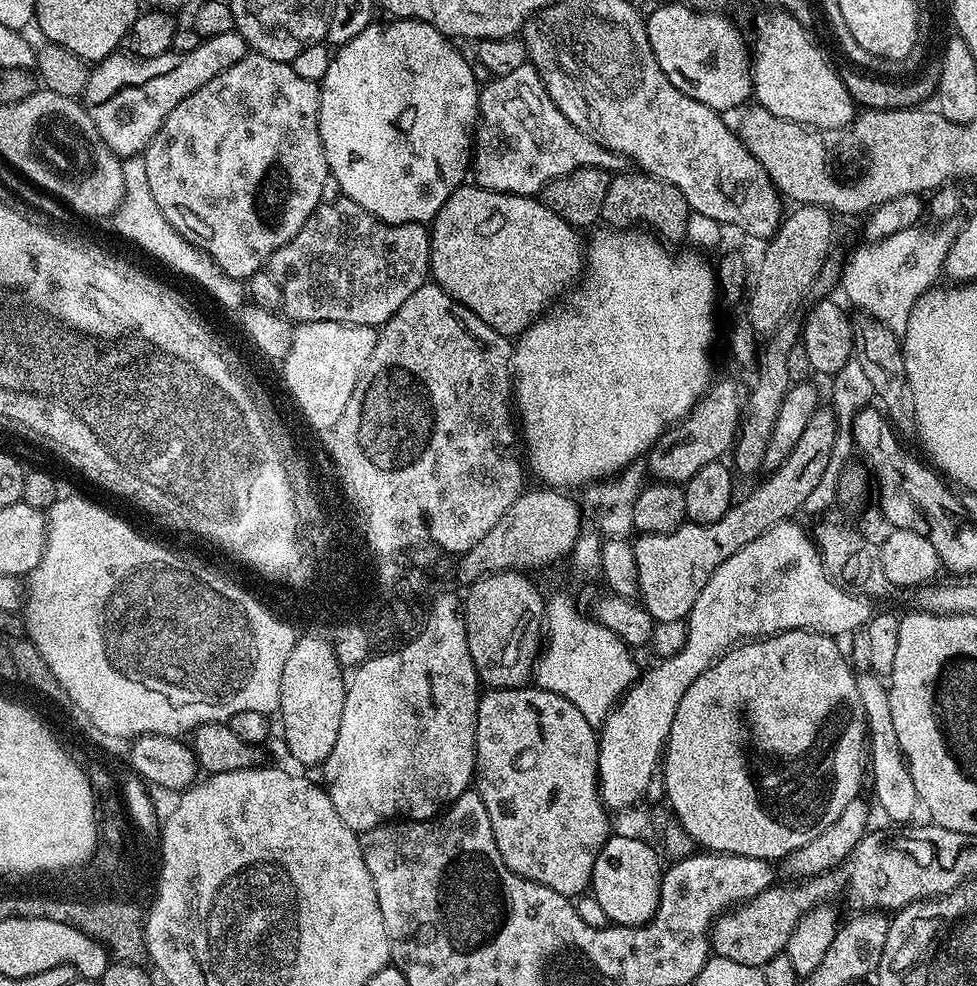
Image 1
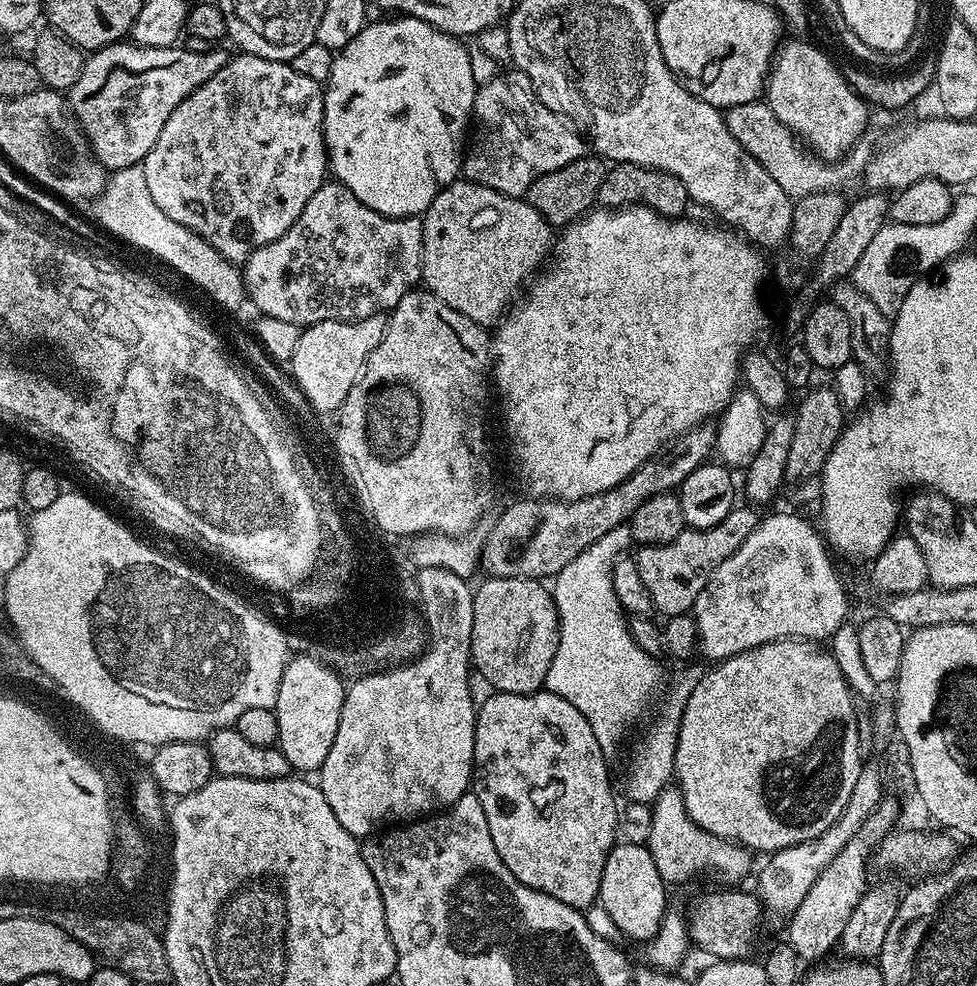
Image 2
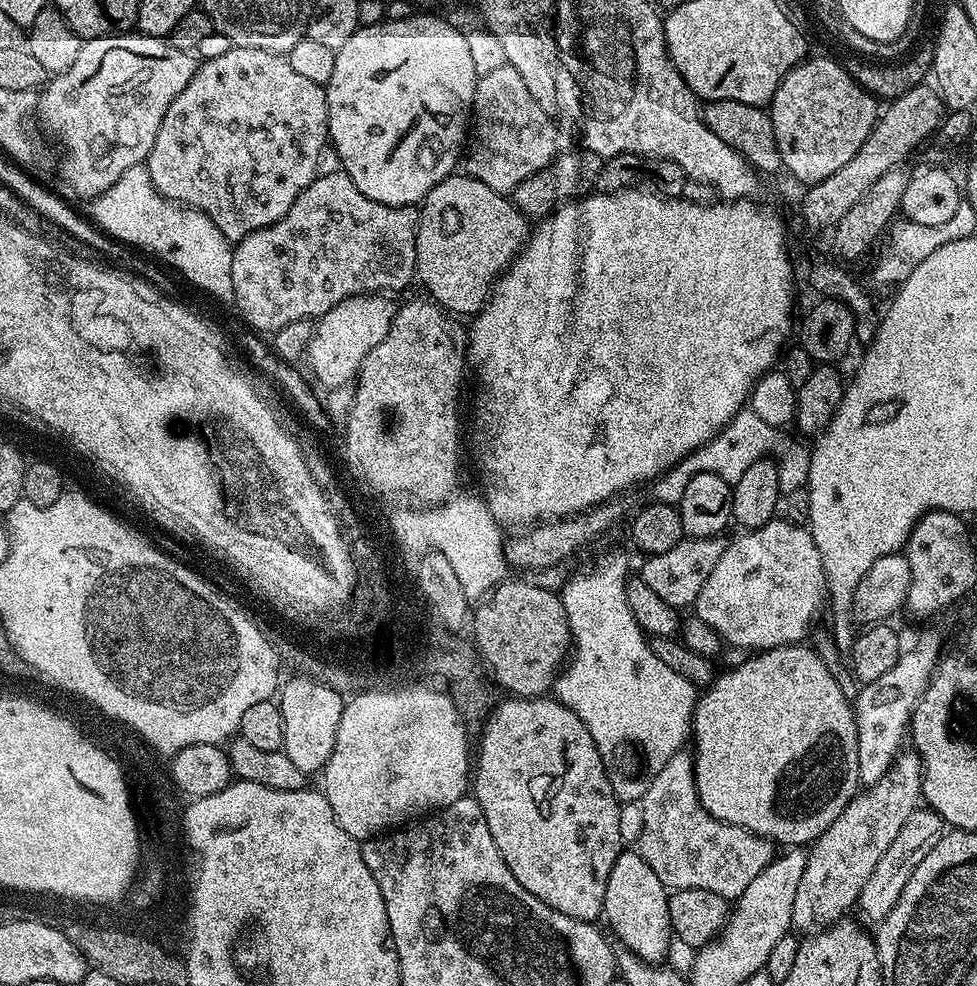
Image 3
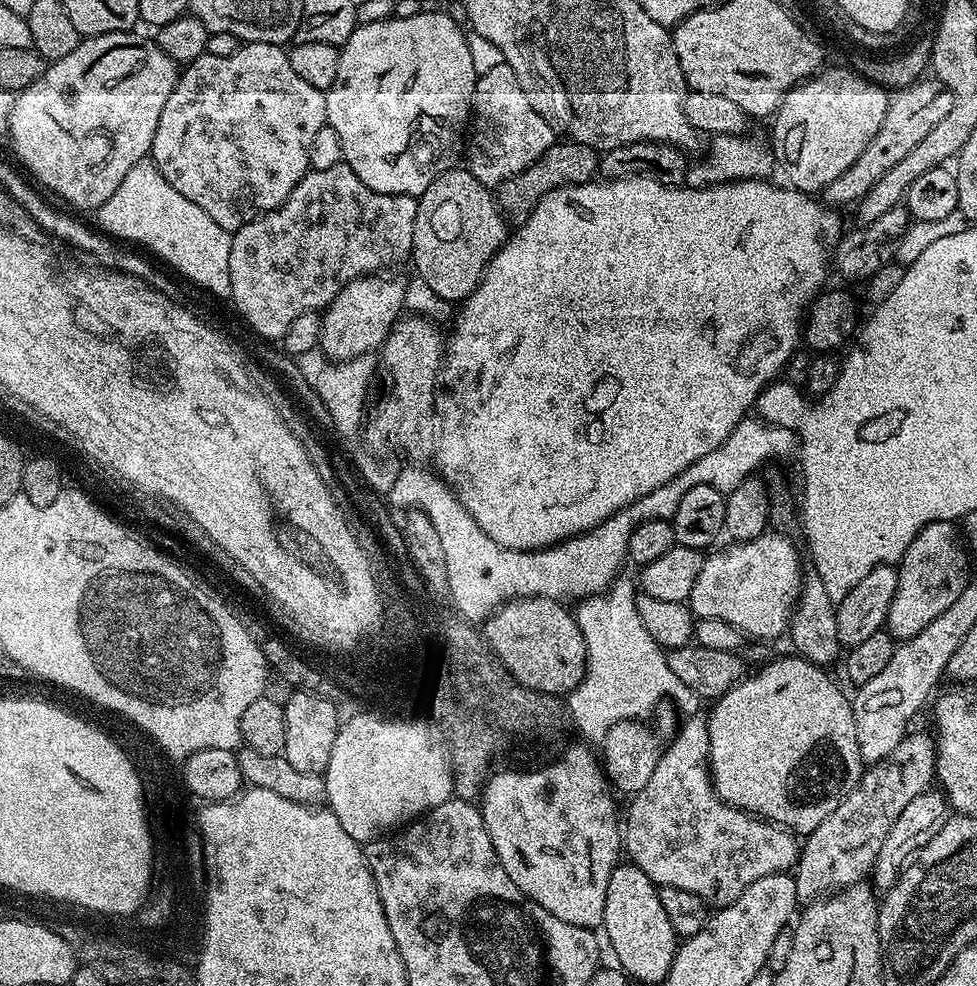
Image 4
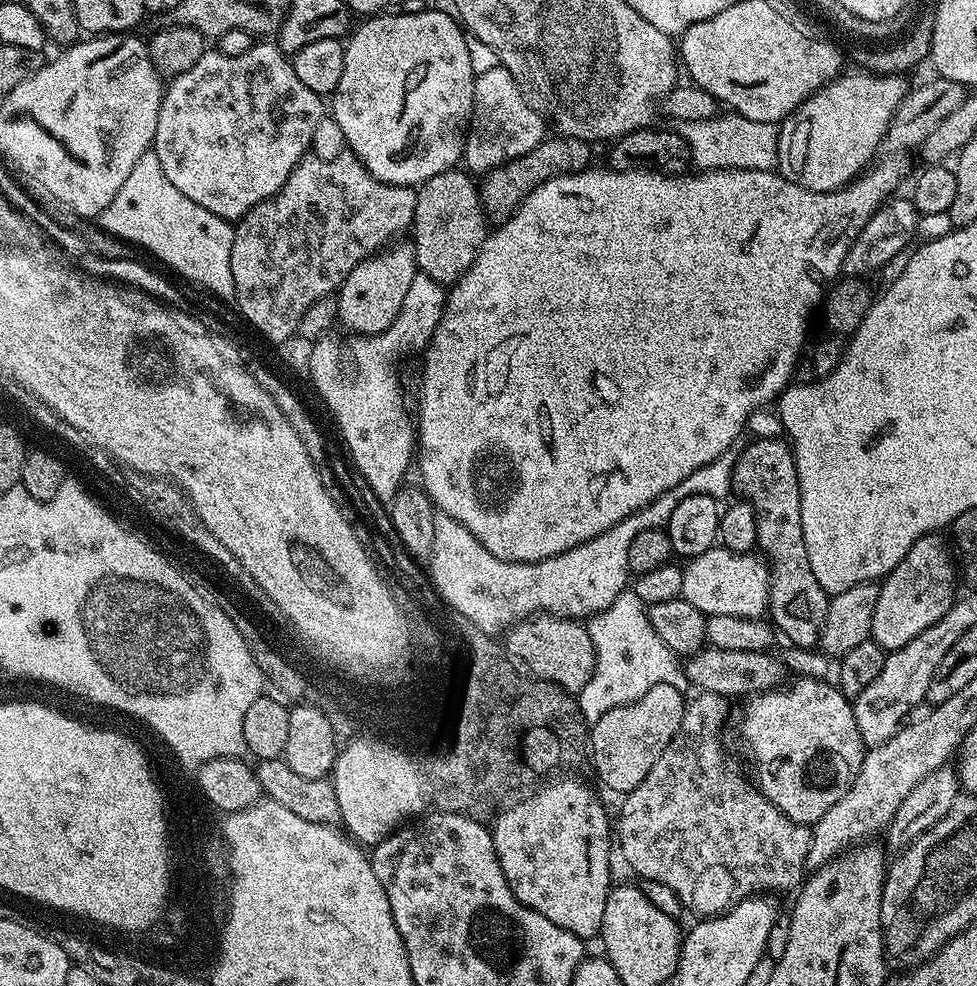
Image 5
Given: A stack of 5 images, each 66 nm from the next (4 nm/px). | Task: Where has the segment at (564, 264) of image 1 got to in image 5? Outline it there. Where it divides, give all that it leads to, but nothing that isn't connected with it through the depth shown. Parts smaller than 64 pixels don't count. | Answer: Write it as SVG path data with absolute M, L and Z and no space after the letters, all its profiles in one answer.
M459 171L436 172L424 185L419 185L410 229L410 240L416 249L417 269L443 286L451 286L463 276L490 235L490 221L484 214L477 181L467 171Z

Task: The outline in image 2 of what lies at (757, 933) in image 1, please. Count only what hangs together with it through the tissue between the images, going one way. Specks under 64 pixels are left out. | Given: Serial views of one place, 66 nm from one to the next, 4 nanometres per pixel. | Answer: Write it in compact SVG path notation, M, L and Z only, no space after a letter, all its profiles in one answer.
M751 891L704 892L686 911L688 939L716 960L746 960L753 955L752 943L760 928L762 905Z

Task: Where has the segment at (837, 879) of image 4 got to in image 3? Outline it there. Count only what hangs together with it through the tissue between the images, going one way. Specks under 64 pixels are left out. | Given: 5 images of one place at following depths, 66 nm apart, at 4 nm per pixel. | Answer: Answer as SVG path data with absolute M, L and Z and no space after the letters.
M901 751L888 773L878 783L853 796L852 801L842 810L842 814L838 814L838 818L830 822L828 829L811 845L802 882L798 882L798 894L794 894L792 928L797 933L811 934L826 928L830 924L835 924L837 920L845 919L851 913L848 911L856 908L856 899L862 894L866 878L870 878L874 866L878 866L878 858L882 858L882 854L890 850L890 842L898 838L898 830L902 830L902 826L906 826L912 813L917 811L919 804L916 803L921 803L923 787L924 764L915 751Z

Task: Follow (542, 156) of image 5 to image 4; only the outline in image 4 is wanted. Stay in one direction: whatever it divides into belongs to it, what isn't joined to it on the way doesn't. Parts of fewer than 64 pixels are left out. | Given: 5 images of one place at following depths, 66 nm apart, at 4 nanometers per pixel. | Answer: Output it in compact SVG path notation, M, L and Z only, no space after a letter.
M575 142L554 143L542 158L538 158L538 162L522 170L522 174L514 174L514 178L502 182L500 187L495 189L496 204L513 225L522 225L526 218L530 218L538 202L546 198L546 194L571 184L589 183L597 175L599 166L600 156L597 149Z

